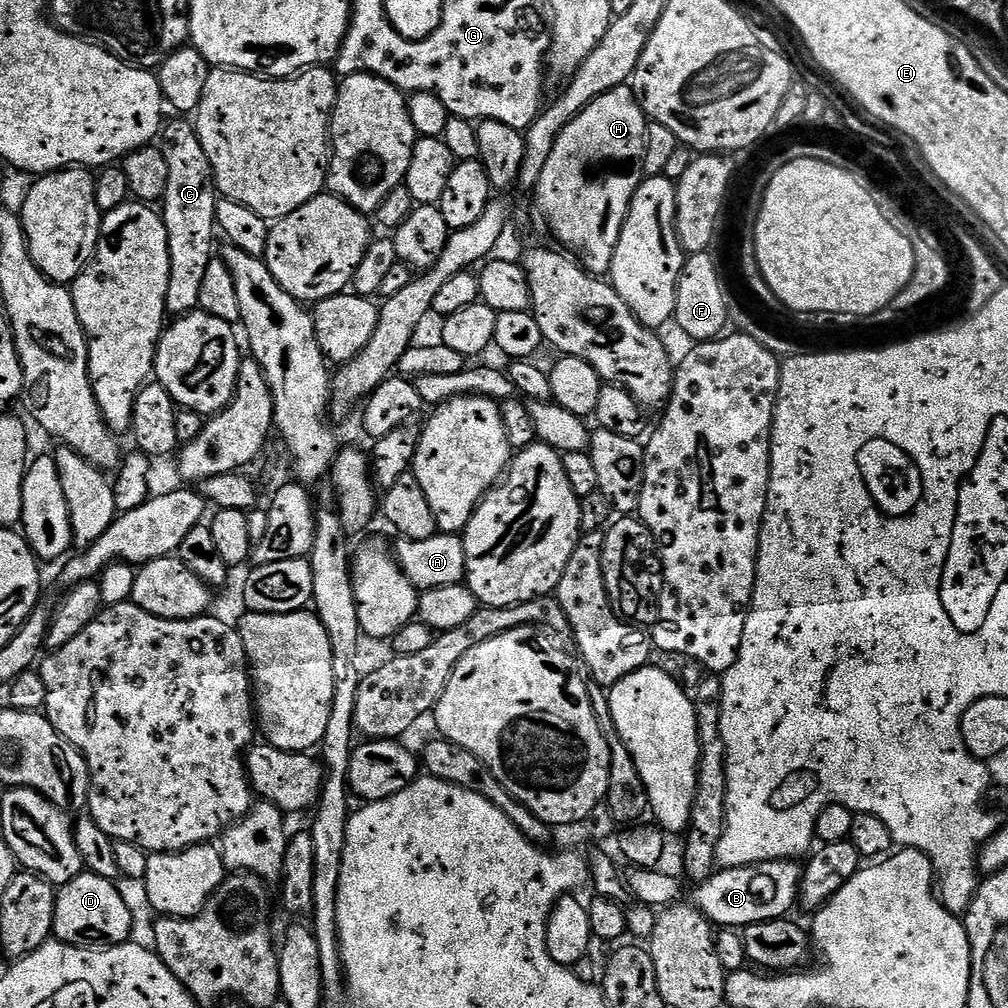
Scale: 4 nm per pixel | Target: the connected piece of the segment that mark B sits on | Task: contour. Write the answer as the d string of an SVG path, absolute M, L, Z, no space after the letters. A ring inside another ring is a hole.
M775 860L741 868L721 867L697 887L700 889L696 892L694 907L712 925L724 930L743 930L758 922L783 920L792 907L797 907L801 877L802 868L796 860Z

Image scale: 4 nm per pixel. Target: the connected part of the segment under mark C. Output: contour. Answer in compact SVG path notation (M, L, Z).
M172 118L163 125L162 131L158 137L158 147L160 153L166 158L166 167L170 170L170 179L166 182L166 194L162 201L162 215L164 218L164 225L166 226L166 238L170 246L170 282L166 282L166 313L169 317L179 318L186 316L190 312L197 311L200 307L200 298L202 296L202 281L206 279L206 270L210 266L210 262L214 258L212 252L216 248L216 236L218 240L218 229L216 227L216 202L218 193L216 191L216 180L212 176L212 167L210 166L210 158L206 158L206 150L202 150L202 142L196 133L195 123L188 118Z

